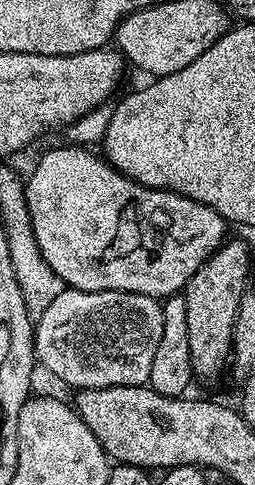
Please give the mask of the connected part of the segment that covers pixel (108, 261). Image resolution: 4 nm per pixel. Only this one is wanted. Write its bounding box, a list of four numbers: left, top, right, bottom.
[25,146,229,298]

